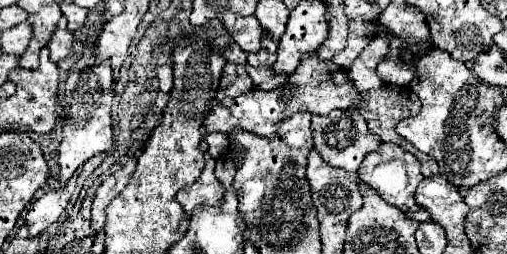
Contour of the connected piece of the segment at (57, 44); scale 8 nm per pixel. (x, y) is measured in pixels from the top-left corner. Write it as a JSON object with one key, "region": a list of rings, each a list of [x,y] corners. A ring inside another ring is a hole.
{"region":[[[65,16],[59,20],[57,30],[55,30],[53,38],[51,38],[51,44],[47,44],[47,46],[51,50],[51,60],[53,62],[63,60],[71,52],[71,48],[73,48],[73,34],[67,28],[67,18]]]}

